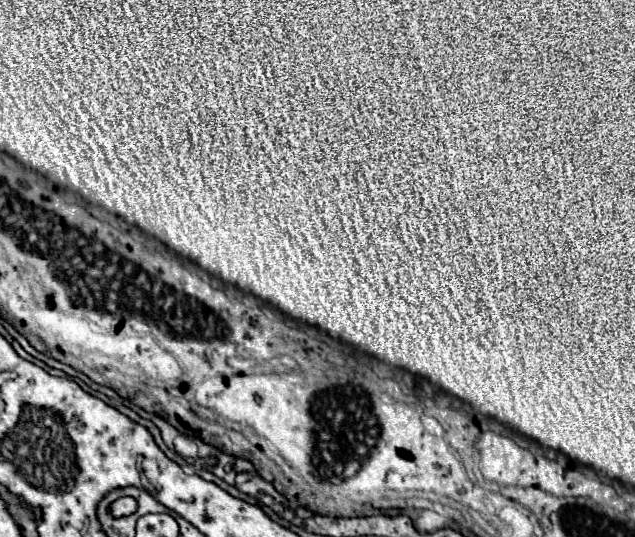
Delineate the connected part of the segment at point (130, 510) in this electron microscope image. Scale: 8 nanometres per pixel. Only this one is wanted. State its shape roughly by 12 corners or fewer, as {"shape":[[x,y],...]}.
{"shape":[[122,496],[110,504],[114,518],[130,516],[138,507],[132,496]]}

